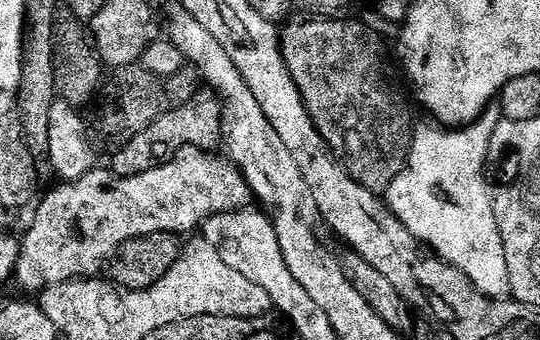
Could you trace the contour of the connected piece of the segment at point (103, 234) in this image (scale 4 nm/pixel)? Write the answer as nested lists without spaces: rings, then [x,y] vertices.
[[[180,148],[168,160],[134,176],[118,176],[109,170],[104,172],[97,166],[78,180],[58,183],[58,188],[51,189],[42,198],[33,216],[33,225],[26,230],[20,241],[16,283],[21,283],[27,291],[37,294],[51,284],[62,284],[74,278],[93,278],[100,273],[97,272],[100,268],[102,271],[106,267],[113,252],[131,238],[160,232],[182,234],[192,228],[200,229],[212,216],[248,209],[251,193],[245,175],[233,165],[228,155],[217,154],[208,148]]]

